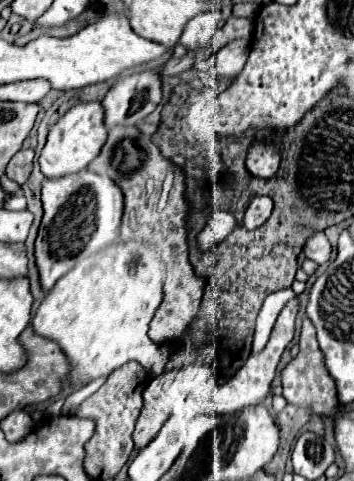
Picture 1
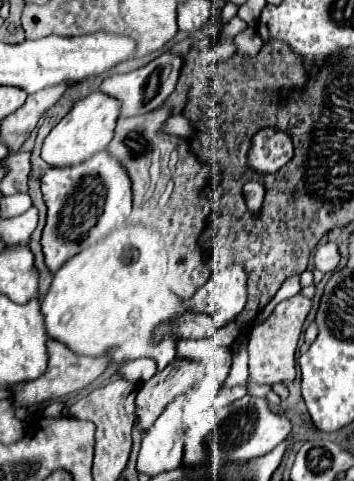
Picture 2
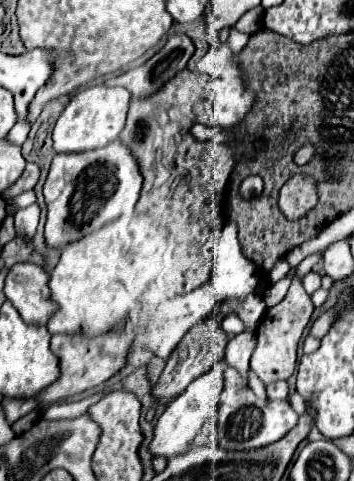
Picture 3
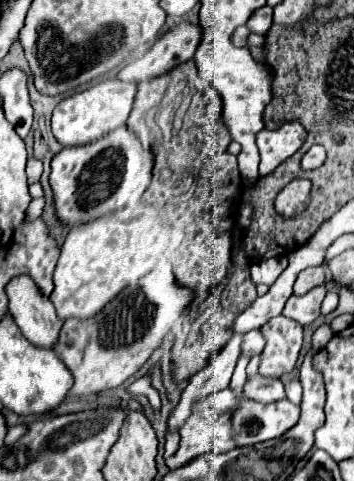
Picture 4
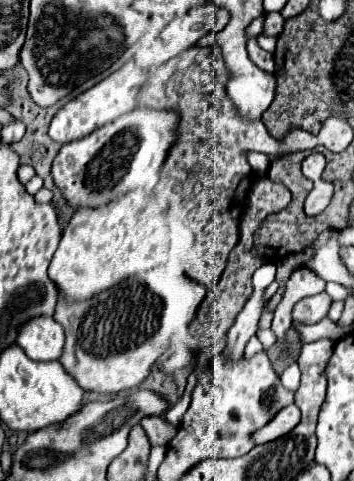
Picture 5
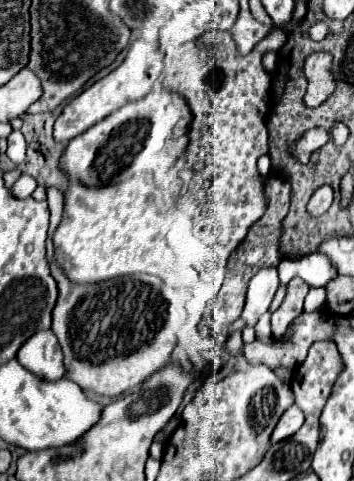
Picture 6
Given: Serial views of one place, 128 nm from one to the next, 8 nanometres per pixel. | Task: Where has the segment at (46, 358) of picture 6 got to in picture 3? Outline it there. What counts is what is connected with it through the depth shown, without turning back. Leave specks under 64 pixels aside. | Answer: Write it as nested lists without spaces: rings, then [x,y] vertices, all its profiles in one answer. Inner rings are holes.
[[[18,262],[10,268],[4,294],[26,324],[46,326],[58,304],[50,298],[50,276],[34,264]]]

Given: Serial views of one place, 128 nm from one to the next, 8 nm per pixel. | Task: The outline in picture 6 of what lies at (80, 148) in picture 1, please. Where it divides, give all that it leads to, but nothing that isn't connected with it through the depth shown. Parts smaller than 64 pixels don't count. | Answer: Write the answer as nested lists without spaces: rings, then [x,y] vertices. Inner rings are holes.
[[[134,40],[130,44],[130,50],[128,50],[124,62],[114,72],[110,72],[102,80],[94,82],[88,90],[84,90],[76,98],[72,98],[70,104],[64,106],[62,114],[54,122],[54,136],[56,136],[56,140],[60,140],[62,144],[68,144],[74,136],[86,132],[90,126],[94,126],[98,120],[104,120],[116,108],[124,106],[130,100],[144,98],[152,90],[152,86],[158,80],[162,68],[164,68],[162,52],[158,48],[148,46],[144,40]]]

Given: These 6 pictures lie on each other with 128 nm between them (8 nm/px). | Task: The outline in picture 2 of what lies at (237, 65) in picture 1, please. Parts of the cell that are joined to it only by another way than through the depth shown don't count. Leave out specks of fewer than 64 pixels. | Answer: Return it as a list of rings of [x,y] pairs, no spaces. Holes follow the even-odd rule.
[[[247,27],[243,32],[239,33],[234,42],[237,46],[236,53],[244,54],[244,56],[254,56],[258,54],[258,50],[263,45],[263,41],[257,30],[252,27]]]

